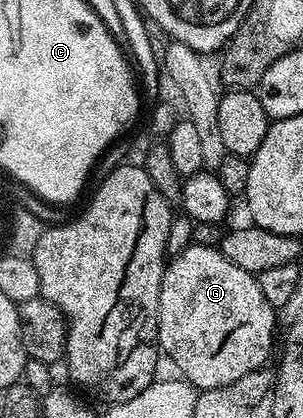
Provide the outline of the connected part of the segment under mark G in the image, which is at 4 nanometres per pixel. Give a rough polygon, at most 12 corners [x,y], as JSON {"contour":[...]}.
{"contour":[[190,242],[167,263],[158,347],[195,389],[276,352],[257,275]]}

